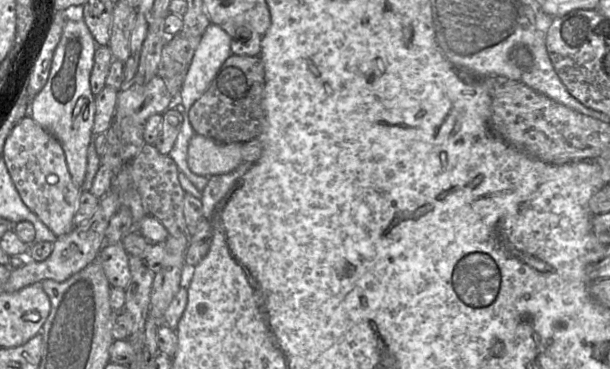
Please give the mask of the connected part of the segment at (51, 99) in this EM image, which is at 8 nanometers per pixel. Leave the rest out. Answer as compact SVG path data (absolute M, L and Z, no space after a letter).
M80 16L70 17L64 24L55 49L46 84L34 98L30 114L35 122L51 133L61 144L73 183L81 188L87 169L87 150L96 113L95 97L90 88L97 44Z

